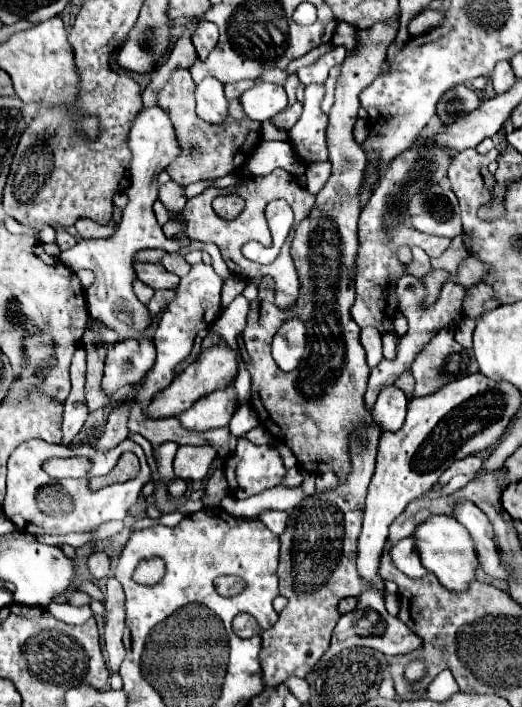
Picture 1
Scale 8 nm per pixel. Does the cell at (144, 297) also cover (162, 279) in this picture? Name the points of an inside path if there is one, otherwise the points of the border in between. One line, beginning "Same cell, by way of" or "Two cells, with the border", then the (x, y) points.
Two cells, with the border (136, 279), (139, 279), (139, 281), (146, 283), (147, 285), (149, 285), (149, 287), (152, 287), (155, 290)

